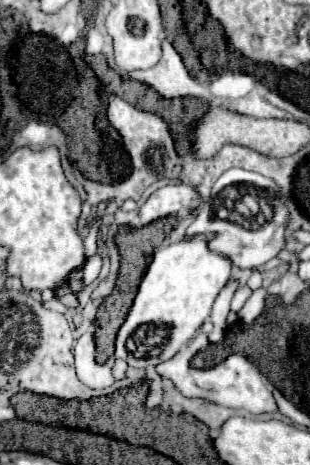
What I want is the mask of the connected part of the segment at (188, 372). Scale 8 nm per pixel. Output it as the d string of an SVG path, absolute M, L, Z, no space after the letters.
M182 348L172 360L162 362L156 366L156 372L164 378L170 378L174 386L190 398L206 398L210 402L228 406L228 408L244 408L250 414L264 414L264 412L276 412L276 402L272 396L272 390L260 376L258 368L244 356L232 354L222 364L208 368L208 370L196 370L190 366L190 360L186 358L186 348Z

